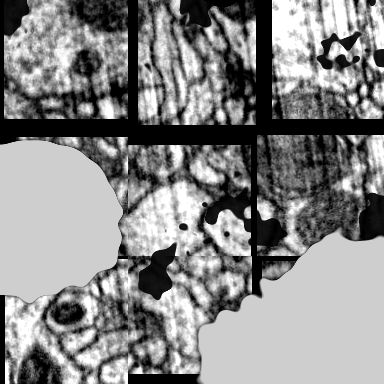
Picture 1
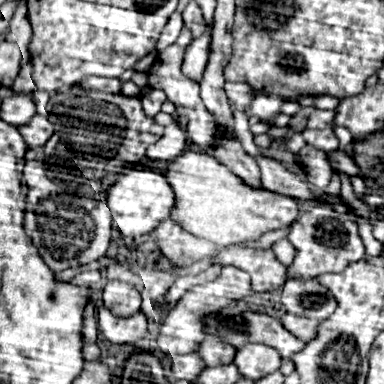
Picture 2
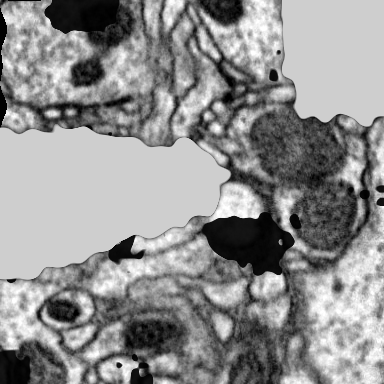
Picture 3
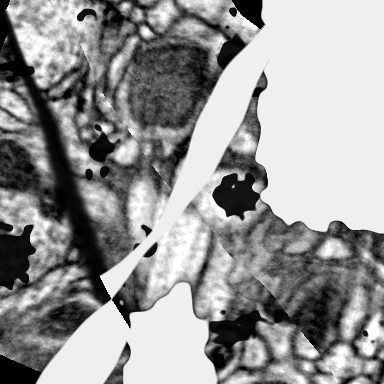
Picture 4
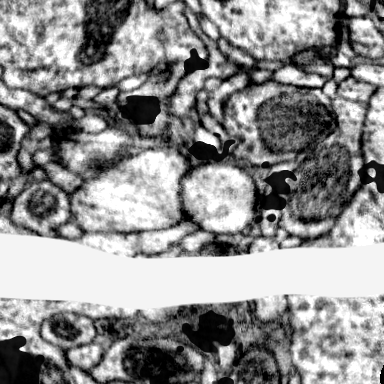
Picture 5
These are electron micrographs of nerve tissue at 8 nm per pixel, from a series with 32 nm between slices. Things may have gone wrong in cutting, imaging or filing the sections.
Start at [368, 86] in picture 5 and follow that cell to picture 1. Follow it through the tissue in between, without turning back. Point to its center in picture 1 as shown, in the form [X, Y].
[368, 113]

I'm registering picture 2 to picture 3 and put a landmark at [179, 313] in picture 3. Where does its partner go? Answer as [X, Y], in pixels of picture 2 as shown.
[197, 303]

